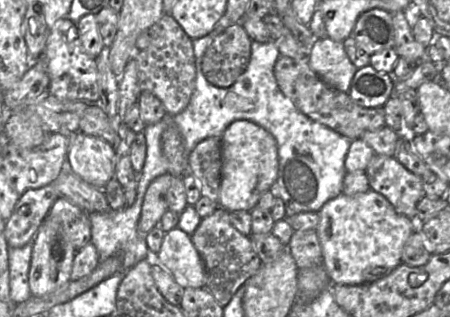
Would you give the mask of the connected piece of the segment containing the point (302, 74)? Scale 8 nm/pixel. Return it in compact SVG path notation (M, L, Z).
M280 54L274 66L274 76L281 92L303 114L352 141L361 139L366 131L376 131L385 126L383 107L365 108L356 104L349 93L325 84L310 68L308 59L293 59Z

